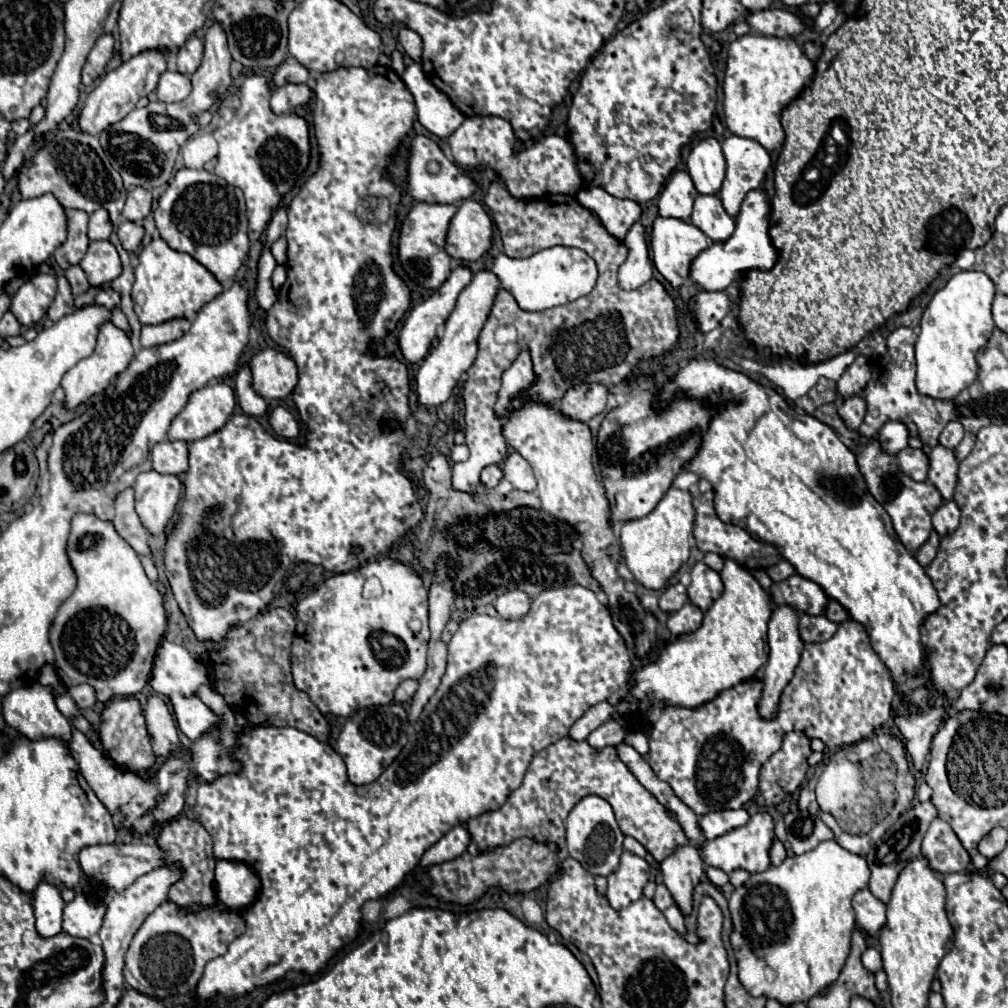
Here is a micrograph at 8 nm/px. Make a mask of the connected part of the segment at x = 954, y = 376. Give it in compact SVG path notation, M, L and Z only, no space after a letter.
M959 272L945 288L941 288L927 310L923 312L919 324L919 336L915 342L917 358L917 390L925 396L951 400L961 390L965 390L977 378L975 354L987 344L987 336L995 330L991 316L991 302L995 296L995 286L983 272Z

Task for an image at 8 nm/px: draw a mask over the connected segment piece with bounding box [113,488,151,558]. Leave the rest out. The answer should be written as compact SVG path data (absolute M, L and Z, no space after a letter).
M133 488L119 492L119 496L115 500L115 520L113 520L113 524L119 532L119 536L125 538L137 554L151 558L151 550L149 550L149 544L147 544L149 532L145 530L145 526L141 524L137 512L135 512Z

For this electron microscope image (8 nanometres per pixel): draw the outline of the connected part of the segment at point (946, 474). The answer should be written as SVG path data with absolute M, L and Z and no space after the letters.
M935 446L929 454L929 482L935 488L955 488L957 484L957 460L953 450Z

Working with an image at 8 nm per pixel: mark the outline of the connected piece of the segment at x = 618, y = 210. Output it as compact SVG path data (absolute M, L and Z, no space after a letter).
M583 188L577 194L577 200L581 206L591 210L599 216L601 224L607 228L611 236L625 238L625 232L639 220L641 208L633 200L615 198L607 194L603 188Z

